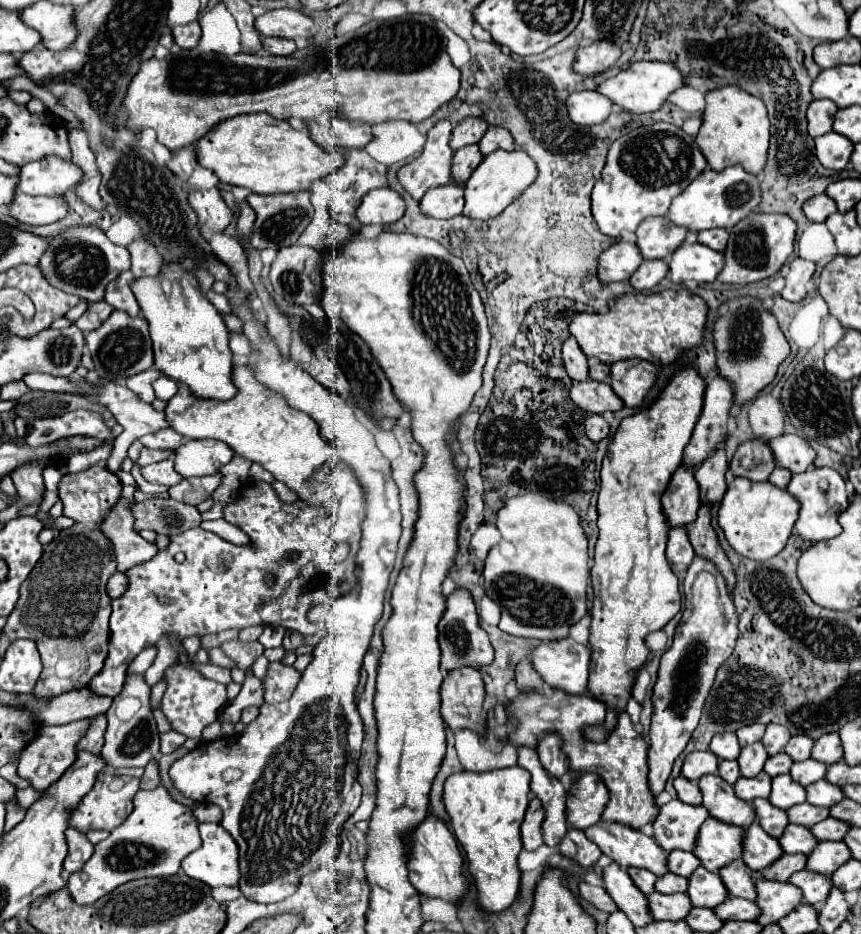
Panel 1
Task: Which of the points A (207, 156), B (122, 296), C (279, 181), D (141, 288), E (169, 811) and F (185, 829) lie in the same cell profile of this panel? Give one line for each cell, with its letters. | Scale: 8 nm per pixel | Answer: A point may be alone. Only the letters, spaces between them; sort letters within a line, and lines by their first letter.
A C
B
D
E F

